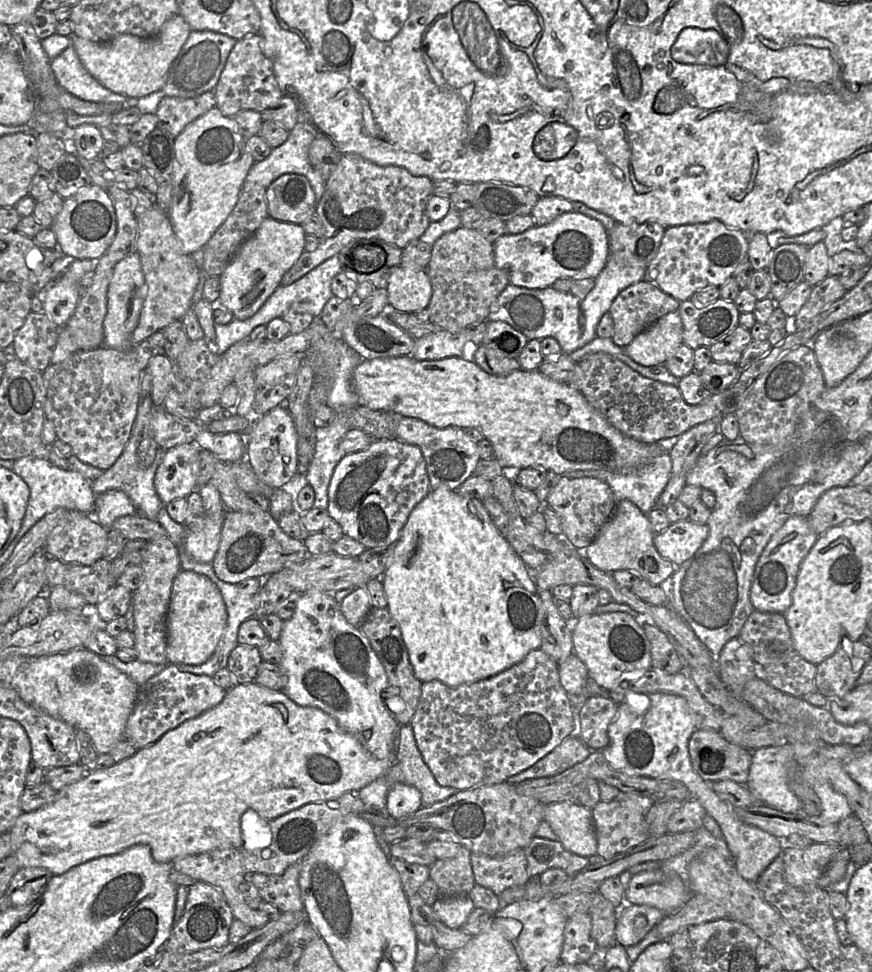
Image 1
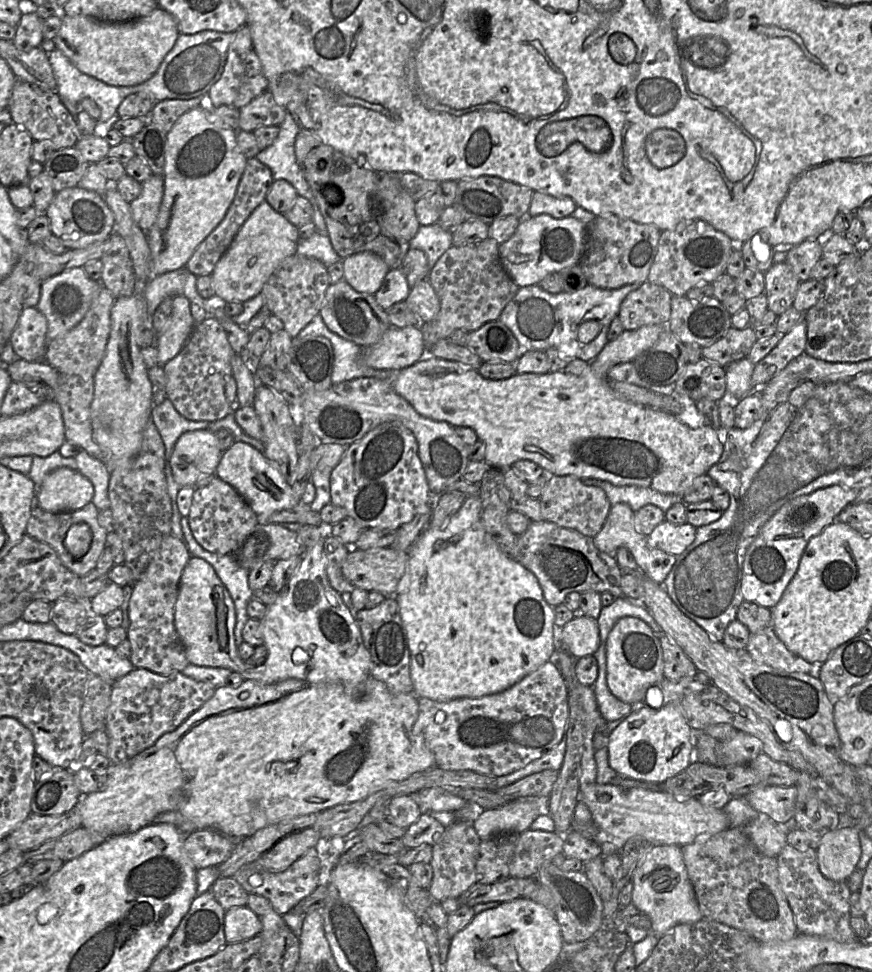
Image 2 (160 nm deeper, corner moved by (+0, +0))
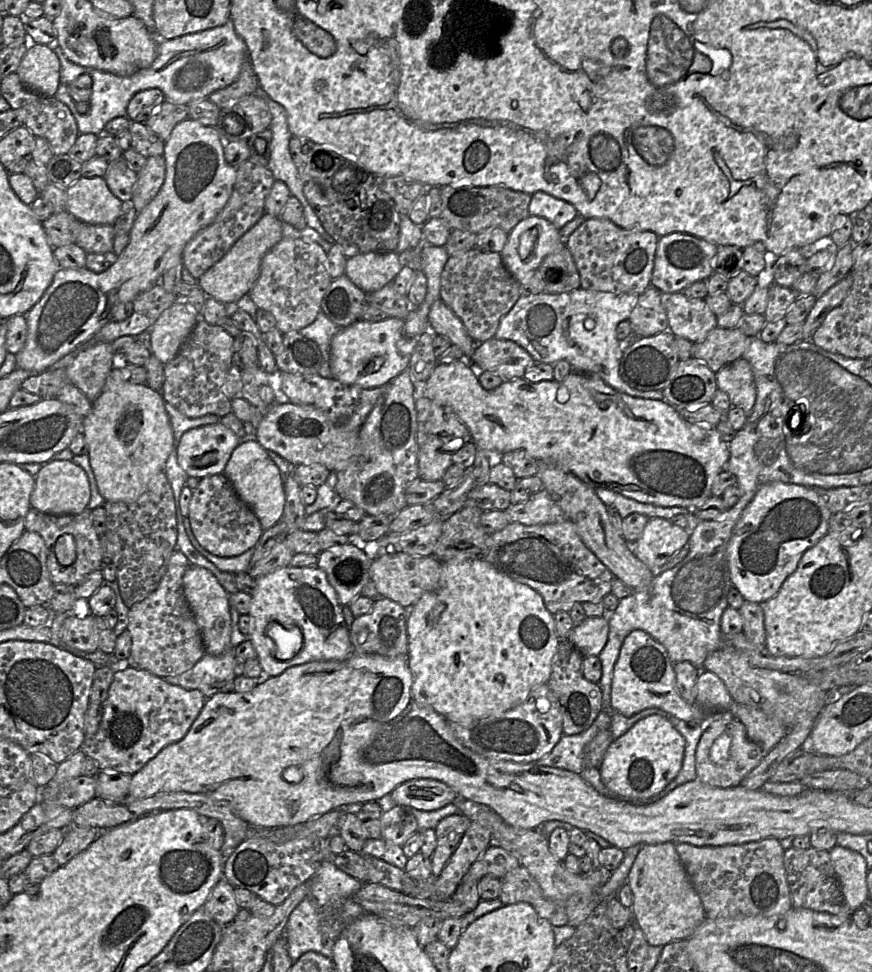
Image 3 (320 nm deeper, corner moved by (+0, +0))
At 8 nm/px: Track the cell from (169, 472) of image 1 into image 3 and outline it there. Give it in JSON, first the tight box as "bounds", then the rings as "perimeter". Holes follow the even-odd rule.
{"bounds":[177,422,241,477],"perimeter":[[[221,422],[186,431],[177,449],[180,467],[188,477],[223,474],[241,440]]]}

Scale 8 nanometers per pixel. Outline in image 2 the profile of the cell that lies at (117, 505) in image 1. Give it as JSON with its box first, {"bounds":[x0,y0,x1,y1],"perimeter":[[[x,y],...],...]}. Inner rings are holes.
{"bounds":[74,450,110,511],"perimeter":[[[82,450],[74,459],[77,464],[77,471],[89,479],[93,485],[94,495],[91,503],[93,503],[99,511],[109,509],[108,486],[110,472],[105,464]]]}

